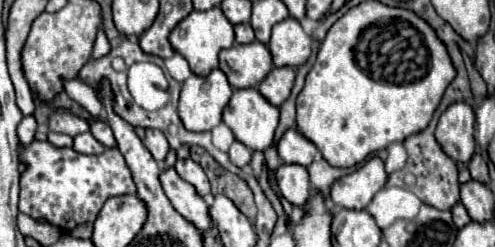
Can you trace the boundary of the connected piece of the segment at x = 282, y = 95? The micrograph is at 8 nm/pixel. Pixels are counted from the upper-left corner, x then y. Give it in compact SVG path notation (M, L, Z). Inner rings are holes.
M274 68L258 86L258 92L274 106L282 106L284 100L288 100L290 90L294 86L294 76L296 70L294 68Z

